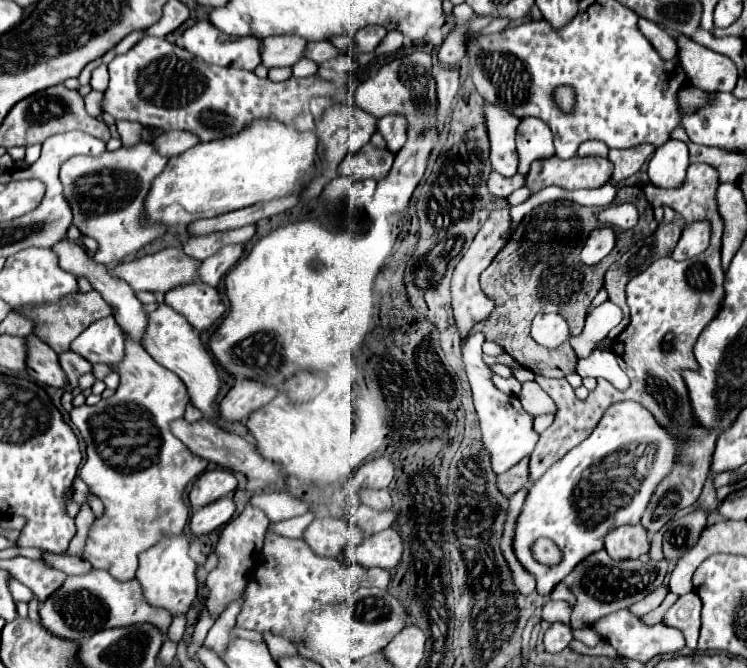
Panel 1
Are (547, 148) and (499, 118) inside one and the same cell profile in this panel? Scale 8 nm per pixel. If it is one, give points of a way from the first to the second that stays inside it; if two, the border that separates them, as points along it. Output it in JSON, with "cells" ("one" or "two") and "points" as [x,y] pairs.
{"cells":"two","points":[[517,173],[518,155],[515,137],[521,119]]}

